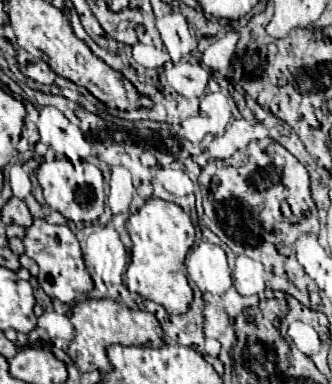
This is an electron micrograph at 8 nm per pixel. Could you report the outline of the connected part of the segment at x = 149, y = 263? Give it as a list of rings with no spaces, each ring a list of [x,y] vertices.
[[[149,198],[127,220],[127,232],[133,240],[131,264],[123,276],[123,282],[131,292],[161,304],[169,314],[183,314],[193,300],[193,290],[187,282],[185,256],[195,240],[195,226],[191,216],[177,204],[159,198]]]

